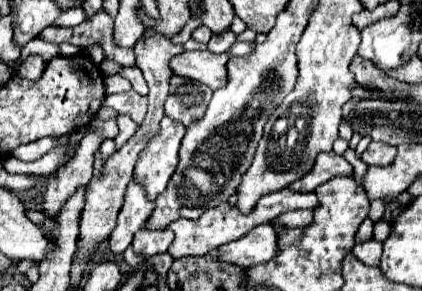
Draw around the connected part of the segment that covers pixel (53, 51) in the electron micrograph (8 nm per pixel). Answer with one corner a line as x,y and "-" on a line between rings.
34,38
32,42
28,42
28,44
22,48
22,54
20,54
20,58
18,58
16,62
24,62
24,58
28,58
28,56
32,56
32,54
42,56
46,62
50,62
52,58
60,56
60,48
58,48
56,44
50,44
50,42
44,42
44,40
40,40
40,38

